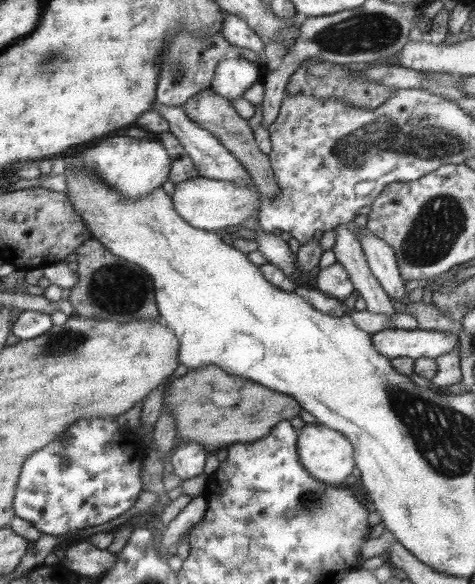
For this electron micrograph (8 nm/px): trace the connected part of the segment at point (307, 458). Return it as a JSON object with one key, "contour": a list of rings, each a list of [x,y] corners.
{"contour":[[[306,424],[299,429],[297,448],[299,464],[310,473],[311,478],[323,484],[339,484],[343,478],[353,474],[354,454],[351,454],[351,443],[342,433],[321,424]]]}

